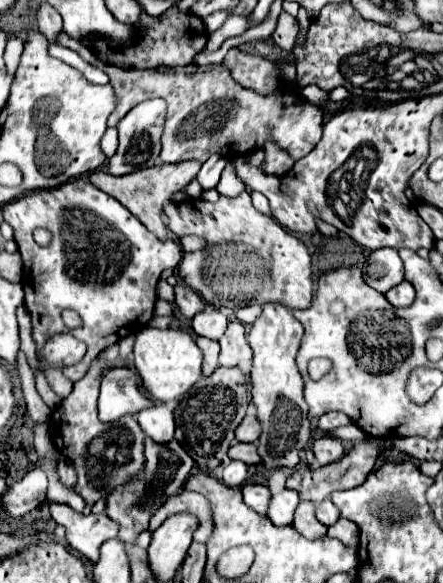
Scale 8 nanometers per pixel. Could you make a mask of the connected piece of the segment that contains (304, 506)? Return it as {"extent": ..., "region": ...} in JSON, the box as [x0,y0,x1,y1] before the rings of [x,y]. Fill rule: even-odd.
{"extent":[293,501,327,539],"region":[[[301,501],[299,507],[297,507],[297,511],[295,511],[293,527],[301,535],[305,535],[309,539],[317,539],[317,537],[321,537],[321,535],[327,533],[327,527],[321,525],[317,521],[317,517],[315,517],[315,503],[305,503],[305,501]]]}

